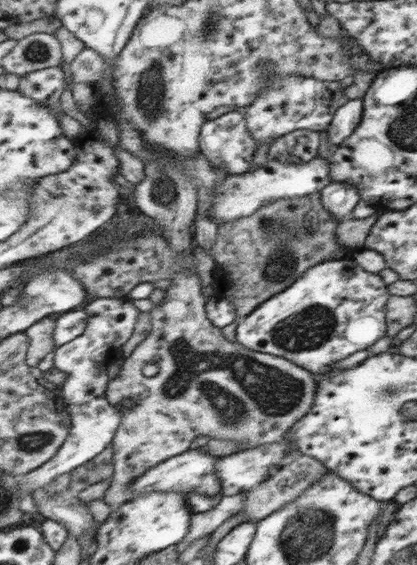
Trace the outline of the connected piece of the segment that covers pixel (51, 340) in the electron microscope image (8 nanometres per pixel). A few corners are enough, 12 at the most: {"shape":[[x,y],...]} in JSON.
{"shape":[[45,317],[26,331],[32,341],[30,367],[58,348],[57,321]]}

